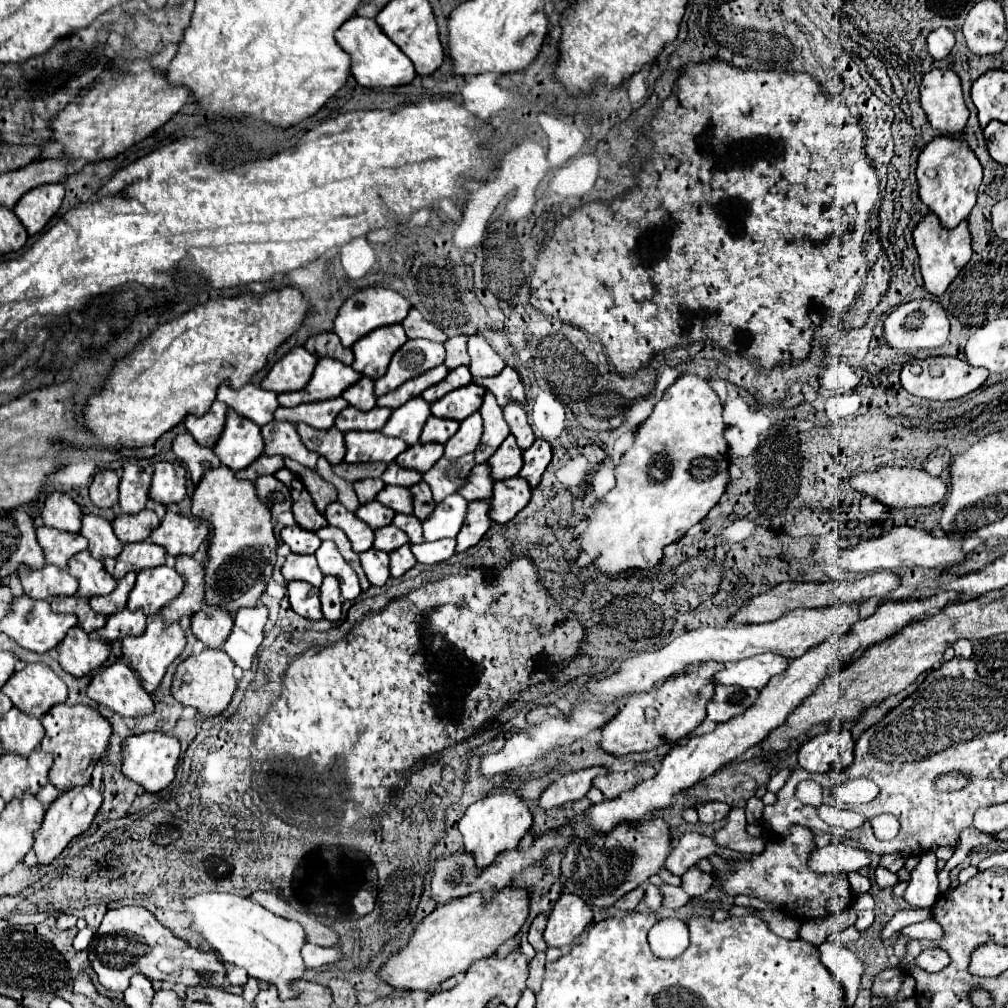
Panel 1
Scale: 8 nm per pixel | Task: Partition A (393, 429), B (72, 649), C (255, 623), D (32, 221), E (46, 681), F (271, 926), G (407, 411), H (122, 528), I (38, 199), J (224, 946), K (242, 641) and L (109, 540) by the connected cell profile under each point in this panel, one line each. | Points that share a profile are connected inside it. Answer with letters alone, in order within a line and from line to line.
A G
B
C K
D I
E
F J
H
L

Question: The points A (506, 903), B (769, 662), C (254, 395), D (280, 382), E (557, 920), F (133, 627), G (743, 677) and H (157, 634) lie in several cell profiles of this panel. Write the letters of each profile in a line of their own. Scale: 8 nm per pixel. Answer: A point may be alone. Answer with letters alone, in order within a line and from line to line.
A
B G
C
D
E
F
H

